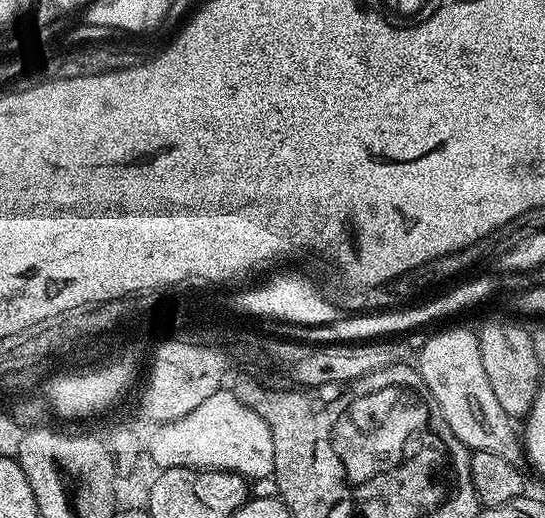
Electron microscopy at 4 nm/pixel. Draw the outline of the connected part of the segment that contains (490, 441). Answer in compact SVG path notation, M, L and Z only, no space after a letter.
M451 328L433 335L419 352L417 368L420 381L434 396L443 419L469 450L493 452L520 468L528 465L516 423L505 412L505 408L501 408L489 385L489 376L481 359L479 337L473 330Z

